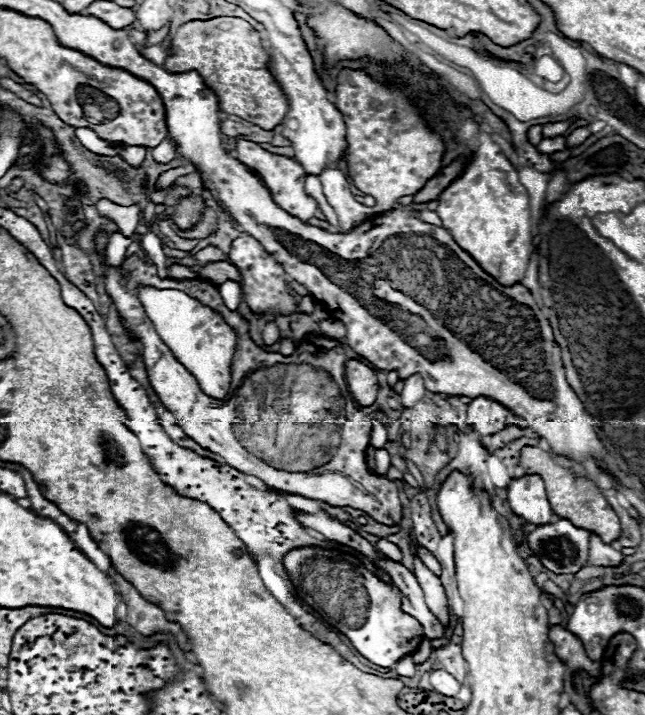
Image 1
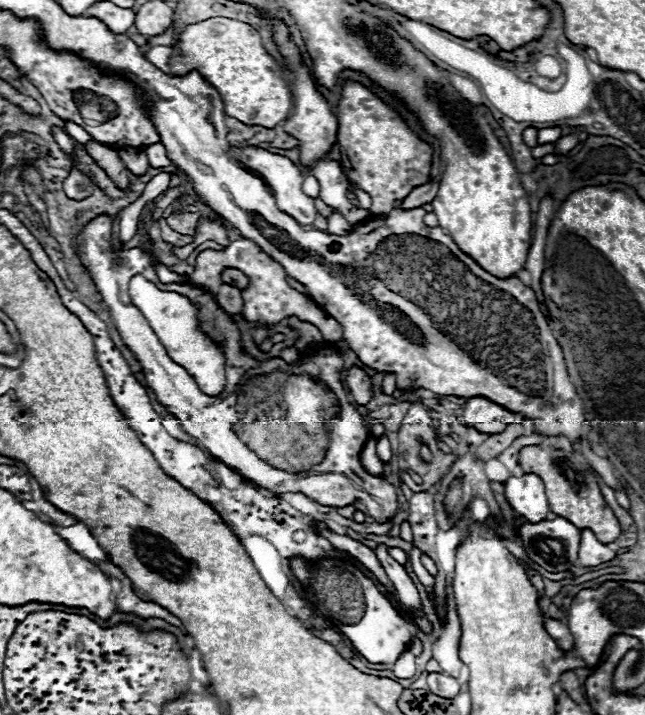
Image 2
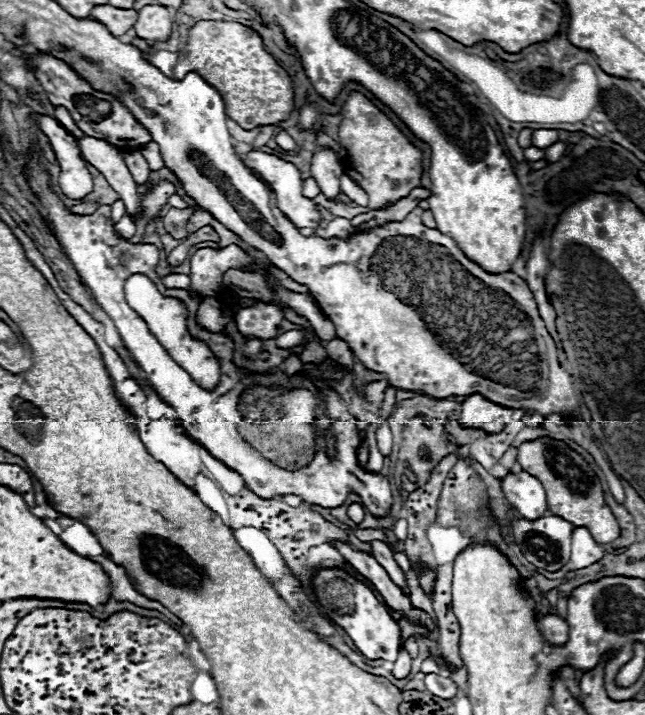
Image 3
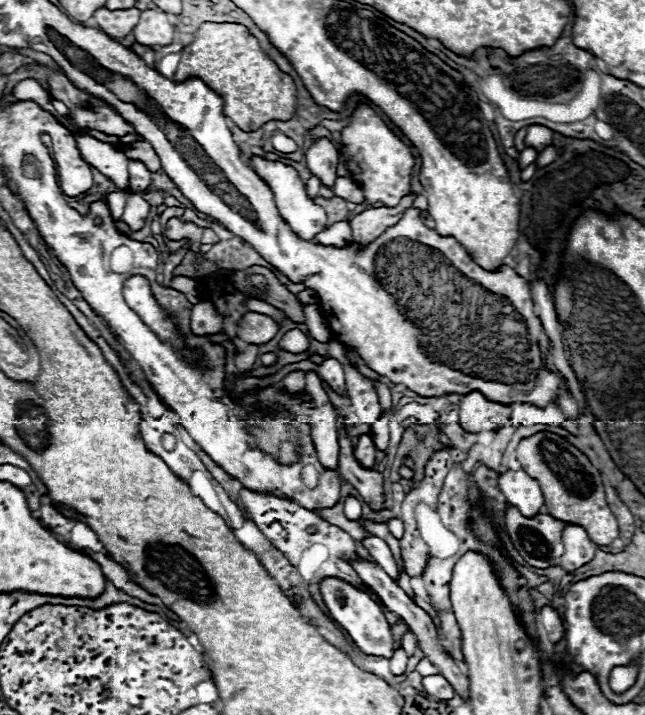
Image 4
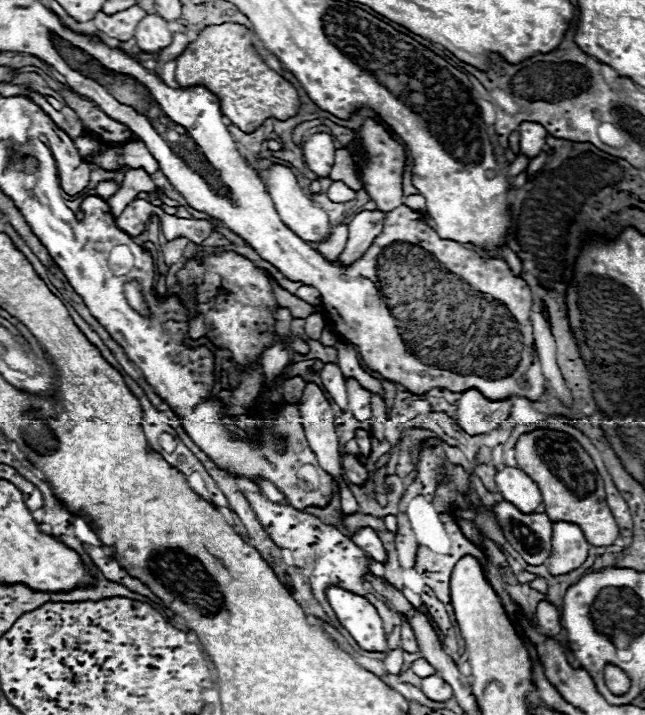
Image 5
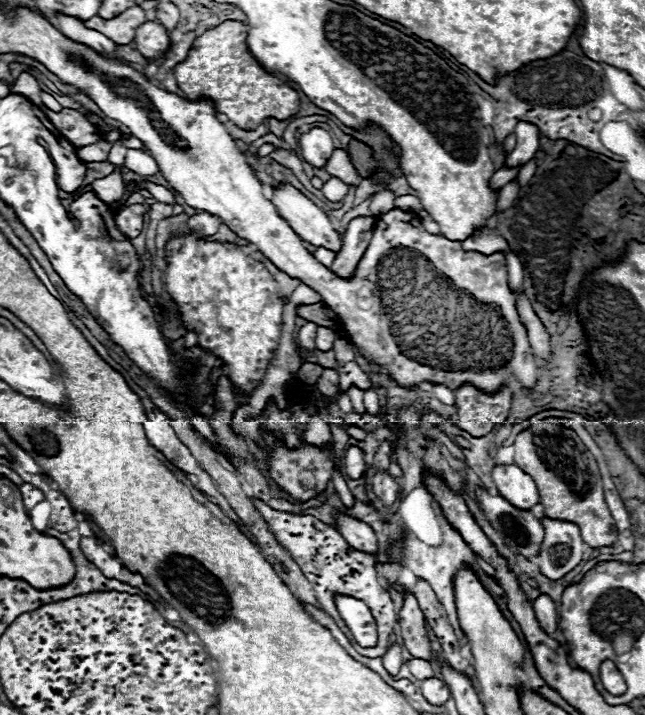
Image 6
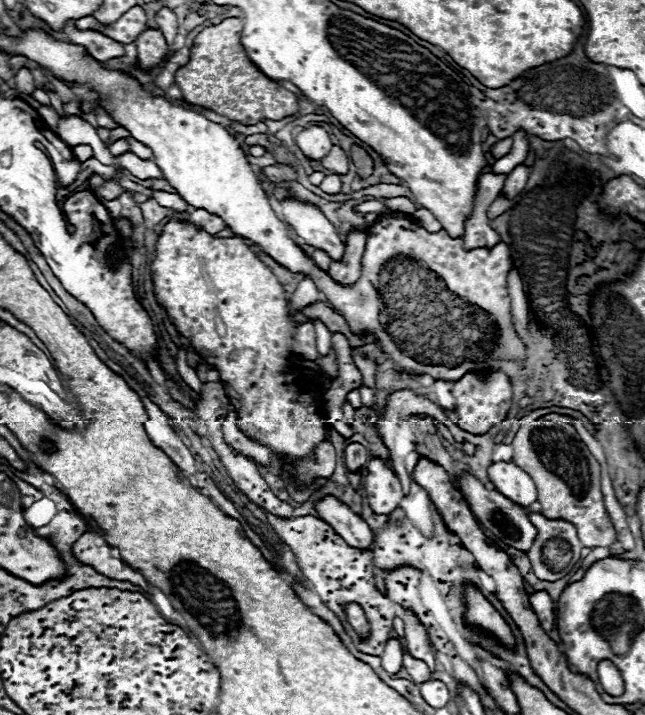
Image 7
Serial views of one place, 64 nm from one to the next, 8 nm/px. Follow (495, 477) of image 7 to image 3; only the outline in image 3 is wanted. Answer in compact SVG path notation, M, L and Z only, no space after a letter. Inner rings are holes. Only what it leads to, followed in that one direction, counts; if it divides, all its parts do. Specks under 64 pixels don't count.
M528 472L508 474L502 480L502 490L506 500L512 504L512 508L528 520L542 518L544 512L548 510L542 482Z

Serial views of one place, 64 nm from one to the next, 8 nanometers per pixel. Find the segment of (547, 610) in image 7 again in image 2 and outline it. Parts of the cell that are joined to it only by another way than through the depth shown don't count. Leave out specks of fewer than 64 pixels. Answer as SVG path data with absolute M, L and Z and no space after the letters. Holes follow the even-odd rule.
M548 618L548 620L544 622L544 628L546 628L548 636L556 642L556 646L558 646L560 650L568 652L568 650L574 648L574 638L572 638L572 634L570 634L570 630L568 630L566 624L562 624L560 620L550 620L550 618Z

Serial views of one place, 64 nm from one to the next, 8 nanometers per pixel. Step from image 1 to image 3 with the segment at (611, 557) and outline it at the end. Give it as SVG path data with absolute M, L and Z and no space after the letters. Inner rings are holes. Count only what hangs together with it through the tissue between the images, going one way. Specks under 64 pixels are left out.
M574 528L572 534L572 556L568 566L572 570L576 568L586 568L598 560L602 560L606 550L592 538L588 528Z

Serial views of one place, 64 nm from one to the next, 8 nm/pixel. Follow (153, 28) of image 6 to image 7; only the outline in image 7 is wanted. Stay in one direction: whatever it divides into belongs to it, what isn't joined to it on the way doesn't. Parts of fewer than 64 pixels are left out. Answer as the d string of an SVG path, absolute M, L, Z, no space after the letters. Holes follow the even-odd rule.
M158 28L142 30L136 38L136 46L138 46L138 60L144 68L158 66L168 54L166 38Z

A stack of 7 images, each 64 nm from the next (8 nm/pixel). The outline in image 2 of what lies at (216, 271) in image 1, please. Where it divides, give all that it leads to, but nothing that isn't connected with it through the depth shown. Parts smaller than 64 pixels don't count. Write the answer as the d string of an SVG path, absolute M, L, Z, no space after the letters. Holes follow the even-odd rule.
M224 268L220 278L222 278L222 282L232 284L232 286L236 286L240 290L244 290L248 286L248 278L240 270L236 270L236 268Z

